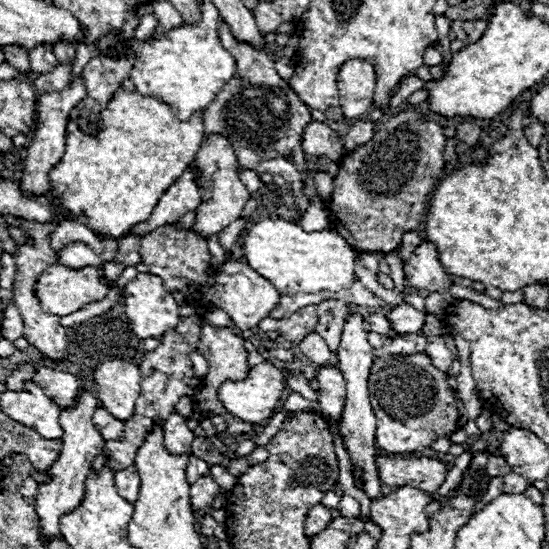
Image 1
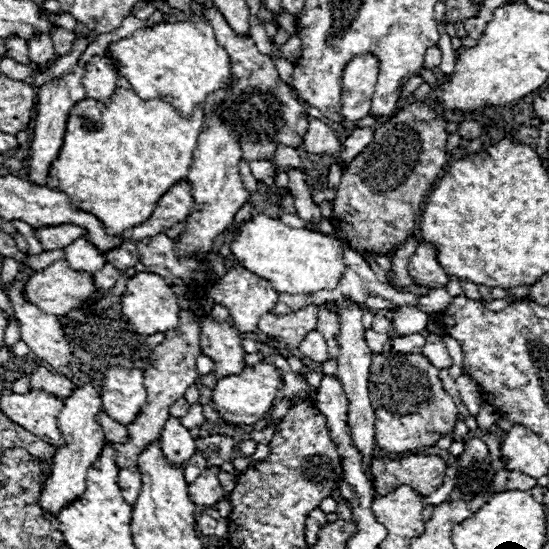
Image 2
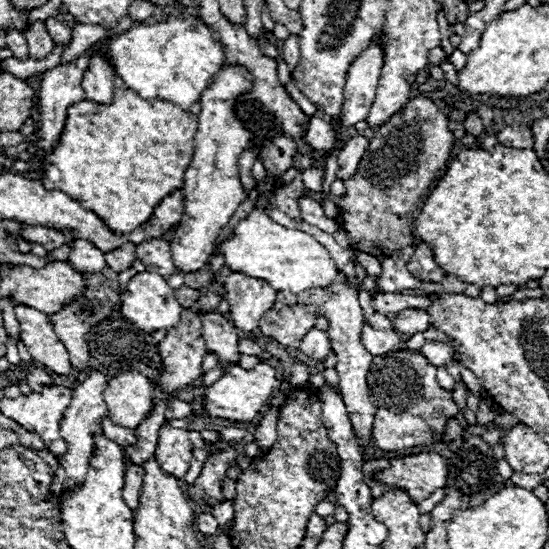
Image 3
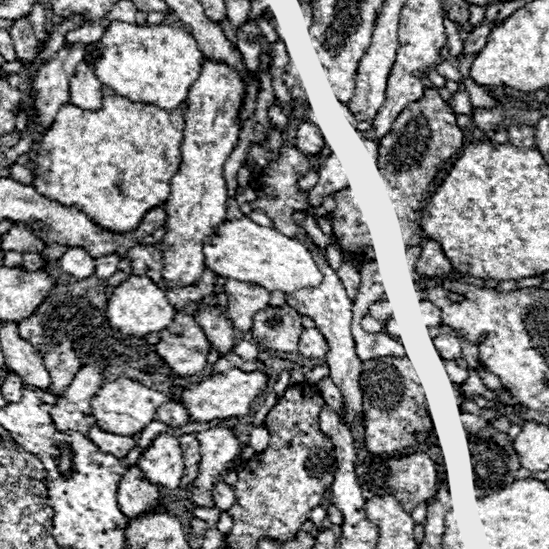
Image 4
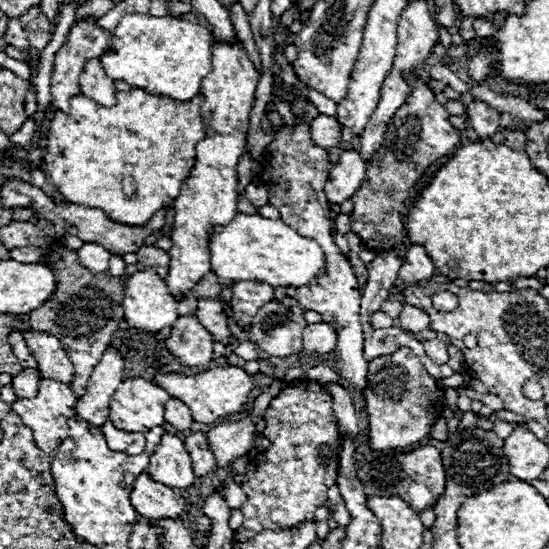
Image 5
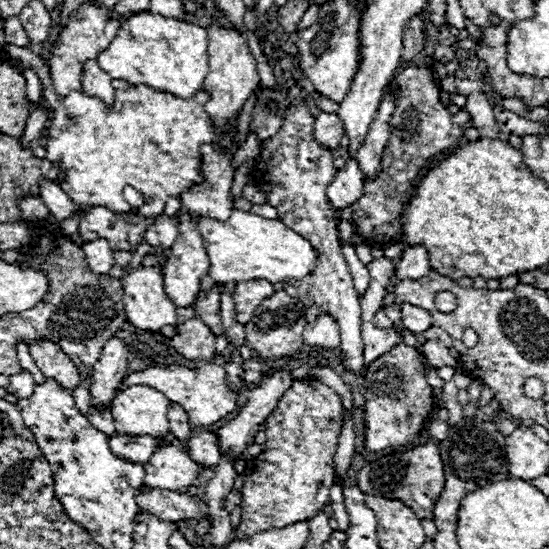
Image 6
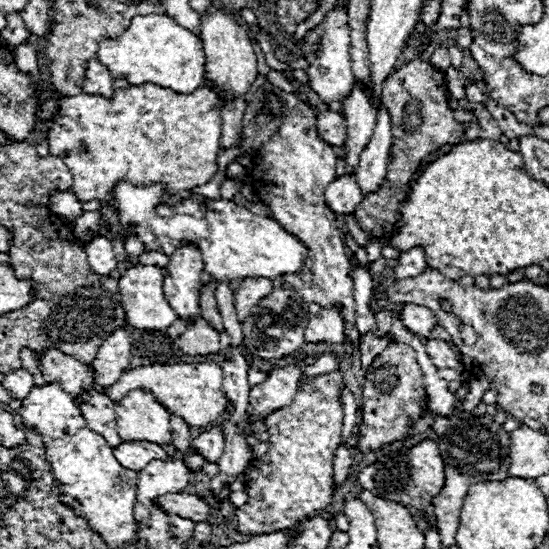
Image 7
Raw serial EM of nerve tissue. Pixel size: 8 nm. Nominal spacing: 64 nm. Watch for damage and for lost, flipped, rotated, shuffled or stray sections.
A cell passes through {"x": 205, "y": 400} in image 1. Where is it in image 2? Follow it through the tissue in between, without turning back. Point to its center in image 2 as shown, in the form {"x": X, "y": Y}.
{"x": 220, "y": 342}

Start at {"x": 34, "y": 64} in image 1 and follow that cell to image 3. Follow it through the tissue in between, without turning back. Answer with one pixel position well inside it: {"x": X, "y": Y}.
{"x": 41, "y": 44}

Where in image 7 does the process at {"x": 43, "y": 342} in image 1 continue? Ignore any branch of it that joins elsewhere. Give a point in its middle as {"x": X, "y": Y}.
{"x": 60, "y": 369}

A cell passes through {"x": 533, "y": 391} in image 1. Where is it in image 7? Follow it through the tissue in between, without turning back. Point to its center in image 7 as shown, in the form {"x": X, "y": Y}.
{"x": 528, "y": 336}

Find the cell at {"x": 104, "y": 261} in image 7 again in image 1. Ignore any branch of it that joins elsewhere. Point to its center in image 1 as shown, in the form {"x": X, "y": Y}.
{"x": 75, "y": 255}

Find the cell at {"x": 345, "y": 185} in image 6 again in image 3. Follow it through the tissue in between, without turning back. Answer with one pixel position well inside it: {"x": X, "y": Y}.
{"x": 349, "y": 157}

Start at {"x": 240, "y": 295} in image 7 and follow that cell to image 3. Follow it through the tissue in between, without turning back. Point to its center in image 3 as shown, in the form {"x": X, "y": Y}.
{"x": 249, "y": 297}

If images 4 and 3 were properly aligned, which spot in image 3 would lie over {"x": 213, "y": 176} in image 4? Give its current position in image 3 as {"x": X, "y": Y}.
{"x": 226, "y": 170}

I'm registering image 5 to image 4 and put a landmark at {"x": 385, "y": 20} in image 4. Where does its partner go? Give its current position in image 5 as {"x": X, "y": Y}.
{"x": 379, "y": 23}

